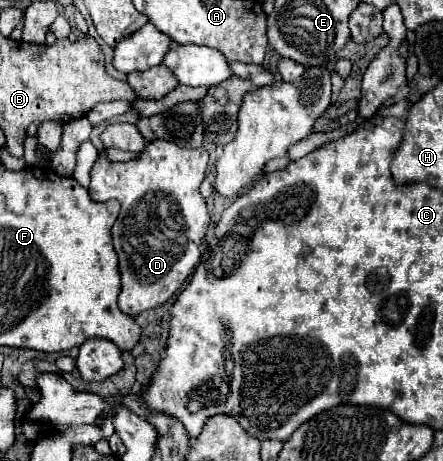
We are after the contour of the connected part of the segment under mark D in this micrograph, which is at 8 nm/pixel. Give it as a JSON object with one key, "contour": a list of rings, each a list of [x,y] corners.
{"contour":[[[164,139],[152,141],[140,155],[140,159],[118,163],[110,161],[106,149],[98,153],[98,159],[90,171],[90,187],[88,193],[94,201],[118,199],[122,211],[112,227],[114,249],[120,259],[120,275],[122,275],[122,291],[118,297],[118,305],[128,315],[138,315],[146,309],[160,307],[166,303],[190,277],[194,265],[200,259],[200,241],[208,231],[210,215],[206,209],[206,201],[200,195],[198,187],[206,175],[208,165],[208,149],[184,149],[176,147],[176,143],[168,143]]]}

